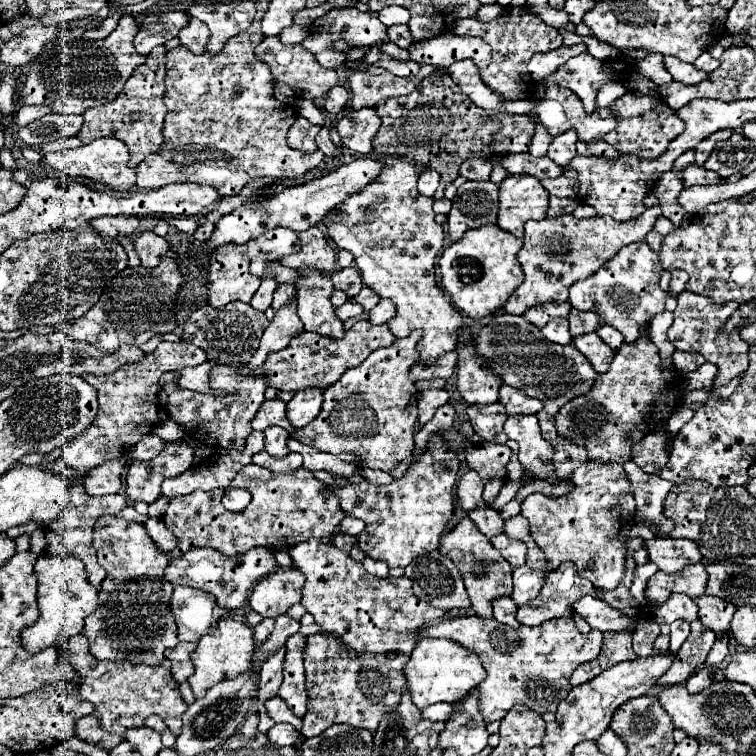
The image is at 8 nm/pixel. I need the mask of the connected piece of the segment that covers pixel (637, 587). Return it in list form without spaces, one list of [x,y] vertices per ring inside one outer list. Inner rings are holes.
[[[650,561],[644,563],[644,565],[638,565],[636,571],[634,571],[634,579],[632,579],[630,591],[632,591],[632,595],[636,595],[636,599],[638,599],[640,605],[646,605],[646,599],[644,599],[644,587],[646,587],[648,579],[650,579],[656,571],[658,571],[658,567],[656,567],[654,563],[650,563]]]

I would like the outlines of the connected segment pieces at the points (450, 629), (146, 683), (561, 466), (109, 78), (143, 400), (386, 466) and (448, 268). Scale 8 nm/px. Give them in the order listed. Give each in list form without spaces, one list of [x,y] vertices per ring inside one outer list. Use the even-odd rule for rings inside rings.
[[[458,617],[444,619],[438,625],[432,625],[424,631],[428,637],[446,637],[470,651],[476,651],[484,669],[488,671],[486,681],[476,687],[480,715],[486,723],[500,721],[512,709],[512,705],[522,703],[532,711],[556,713],[556,707],[562,699],[566,699],[572,689],[570,677],[580,663],[592,661],[602,647],[602,633],[592,629],[590,633],[580,633],[574,625],[572,617],[558,617],[544,621],[536,627],[522,625],[520,629],[504,627],[496,623],[494,617]]]
[[[74,635],[70,639],[70,655],[68,659],[72,661],[74,669],[78,671],[78,675],[84,675],[84,679],[90,679],[90,695],[88,695],[88,683],[82,691],[82,685],[80,685],[80,695],[84,699],[88,699],[90,703],[96,705],[96,711],[88,717],[82,717],[76,721],[76,737],[80,741],[86,741],[90,745],[96,745],[100,749],[112,749],[116,747],[122,739],[124,739],[124,731],[128,727],[142,727],[144,725],[144,719],[148,715],[160,715],[164,719],[164,723],[170,727],[170,731],[178,737],[180,731],[182,731],[182,713],[186,711],[186,703],[182,701],[182,697],[179,690],[179,684],[176,683],[176,679],[172,677],[171,662],[166,659],[160,666],[152,667],[146,665],[128,665],[128,667],[118,667],[120,663],[118,661],[96,661],[96,657],[90,653],[90,647],[88,647],[88,639],[80,635]]]
[[[494,315],[492,321],[482,327],[480,335],[476,337],[476,351],[486,357],[486,361],[492,361],[492,371],[504,379],[504,383],[522,389],[530,397],[536,397],[544,403],[544,409],[540,411],[540,429],[542,437],[548,439],[554,447],[552,465],[556,471],[556,479],[568,481],[574,469],[578,469],[582,463],[588,461],[584,447],[564,439],[558,435],[554,427],[554,415],[560,411],[560,407],[574,397],[580,397],[590,391],[592,383],[596,381],[598,373],[588,363],[588,359],[570,343],[570,345],[556,345],[544,339],[538,327],[528,323],[524,317],[516,315]],[[512,375],[512,377],[510,377]]]
[[[124,15],[118,21],[118,27],[106,39],[90,39],[90,41],[74,39],[74,41],[68,41],[64,37],[58,37],[54,43],[48,43],[48,47],[32,61],[32,65],[26,73],[26,81],[22,87],[20,101],[24,105],[48,105],[48,107],[52,107],[54,113],[70,113],[70,115],[78,115],[78,113],[82,115],[86,109],[110,103],[124,89],[124,83],[132,77],[134,69],[146,61],[146,55],[140,55],[134,49],[136,33],[138,33],[138,25],[136,25],[134,17]]]
[[[162,341],[156,351],[148,353],[146,359],[142,359],[140,363],[126,363],[124,367],[120,367],[118,371],[110,373],[110,375],[82,375],[84,381],[88,381],[92,387],[96,387],[98,391],[98,413],[96,413],[96,419],[92,423],[92,427],[88,427],[88,431],[84,431],[84,435],[78,435],[76,439],[72,439],[72,443],[66,445],[66,461],[72,469],[76,471],[90,471],[92,467],[98,467],[100,463],[106,463],[108,459],[118,459],[122,455],[126,455],[144,435],[152,433],[156,423],[160,423],[160,405],[158,405],[158,391],[162,389],[160,387],[160,375],[166,373],[168,369],[180,369],[180,367],[194,367],[194,365],[200,365],[206,361],[206,355],[204,355],[204,349],[192,345],[192,343],[186,343],[186,341],[180,341],[180,343],[168,343],[168,341]]]
[[[412,331],[408,337],[396,339],[390,347],[370,353],[358,367],[348,369],[324,391],[320,415],[308,427],[296,429],[292,437],[356,467],[392,471],[414,449],[412,429],[418,421],[418,391],[408,377],[408,369],[420,357],[416,355],[418,341],[420,331]]]
[[[484,225],[468,231],[458,243],[444,249],[440,257],[442,285],[454,305],[470,319],[492,315],[504,307],[512,291],[524,281],[522,267],[516,259],[522,239],[508,235],[498,225]]]

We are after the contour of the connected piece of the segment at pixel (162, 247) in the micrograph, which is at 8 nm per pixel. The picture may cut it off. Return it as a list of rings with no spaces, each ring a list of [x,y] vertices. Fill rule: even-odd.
[[[154,231],[138,233],[132,241],[142,267],[156,267],[160,263],[160,255],[168,251],[168,241],[164,237],[158,237]]]

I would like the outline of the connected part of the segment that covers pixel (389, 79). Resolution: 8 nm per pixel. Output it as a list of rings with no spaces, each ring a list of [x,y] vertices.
[[[422,65],[418,75],[414,77],[396,77],[390,73],[382,75],[370,75],[356,71],[350,77],[350,93],[352,93],[352,109],[362,109],[362,107],[376,107],[380,99],[388,97],[398,97],[398,95],[408,95],[412,93],[418,83],[436,71],[438,67],[432,65]]]

